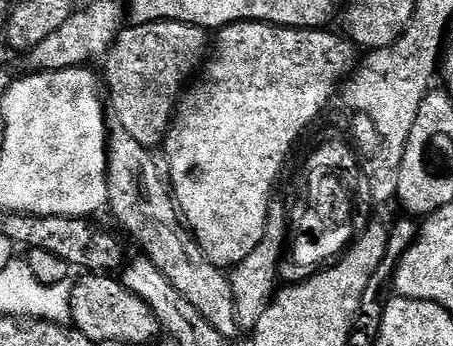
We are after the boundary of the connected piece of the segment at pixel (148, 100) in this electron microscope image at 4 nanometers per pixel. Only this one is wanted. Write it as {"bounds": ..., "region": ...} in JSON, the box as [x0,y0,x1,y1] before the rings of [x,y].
{"bounds":[104,19,208,149],"region":[[[161,19],[158,23],[136,23],[119,31],[114,44],[110,46],[110,50],[106,52],[104,56],[104,64],[106,63],[106,83],[110,86],[110,99],[114,102],[115,109],[118,110],[118,120],[116,120],[117,126],[124,128],[124,130],[126,130],[126,132],[136,141],[140,141],[142,147],[155,149],[154,147],[161,148],[163,146],[166,132],[170,129],[172,116],[175,114],[179,98],[184,88],[187,86],[188,80],[199,70],[200,64],[207,54],[208,39],[206,43],[206,35],[207,32],[203,30],[203,28],[192,25],[191,23],[177,23],[171,19]]]}

